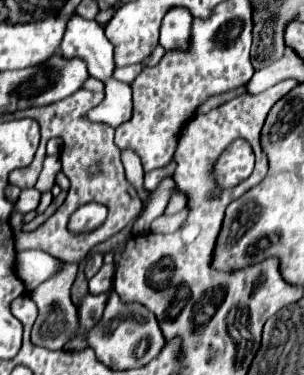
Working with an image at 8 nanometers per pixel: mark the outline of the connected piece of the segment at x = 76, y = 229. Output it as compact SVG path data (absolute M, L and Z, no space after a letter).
M92 203L92 205L82 205L70 217L68 229L72 233L84 233L90 231L98 225L104 223L108 215L108 209L104 205Z

